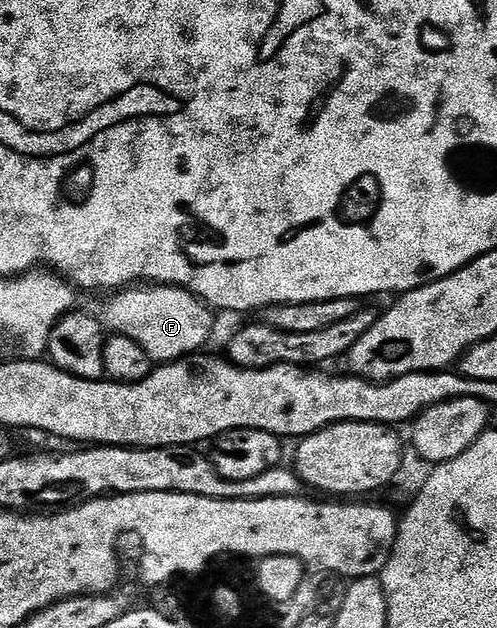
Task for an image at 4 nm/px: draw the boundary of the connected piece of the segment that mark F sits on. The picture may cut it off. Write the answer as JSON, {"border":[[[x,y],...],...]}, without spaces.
{"border":[[[150,284],[148,286],[130,286],[124,290],[118,290],[112,294],[106,295],[105,300],[101,304],[101,312],[99,311],[99,319],[101,325],[106,328],[110,333],[118,336],[126,336],[131,338],[135,342],[139,342],[139,346],[143,346],[143,350],[147,350],[147,354],[151,359],[154,360],[158,365],[168,364],[171,360],[181,360],[185,356],[191,356],[202,351],[201,348],[209,340],[209,335],[213,332],[213,316],[214,313],[211,311],[208,304],[205,301],[199,299],[197,296],[192,296],[186,288],[177,288],[173,284]]]}

